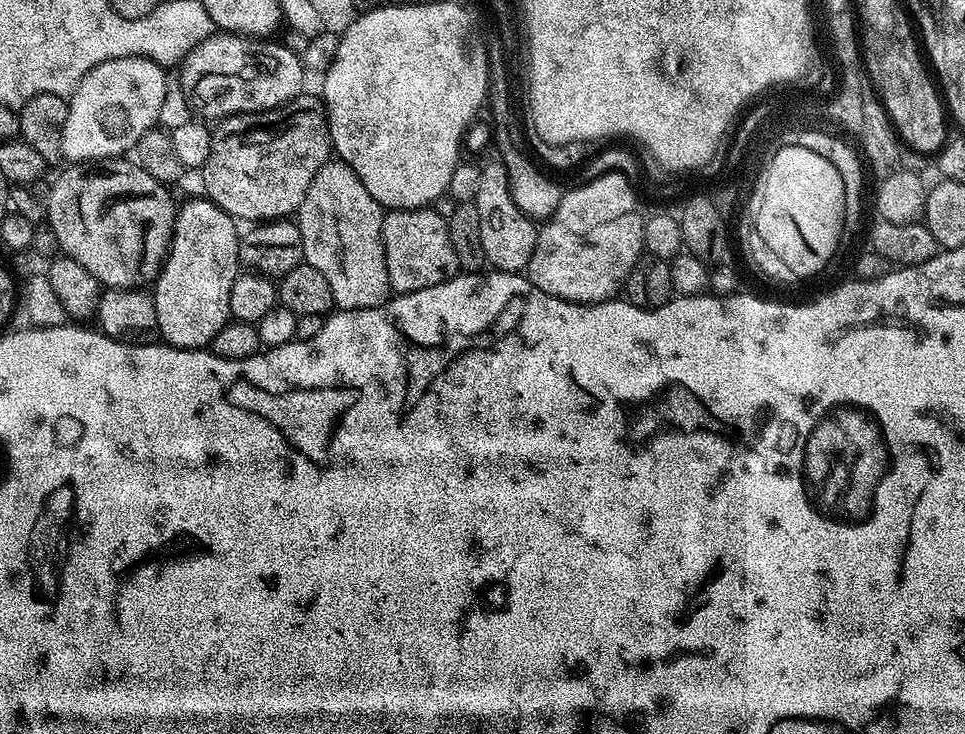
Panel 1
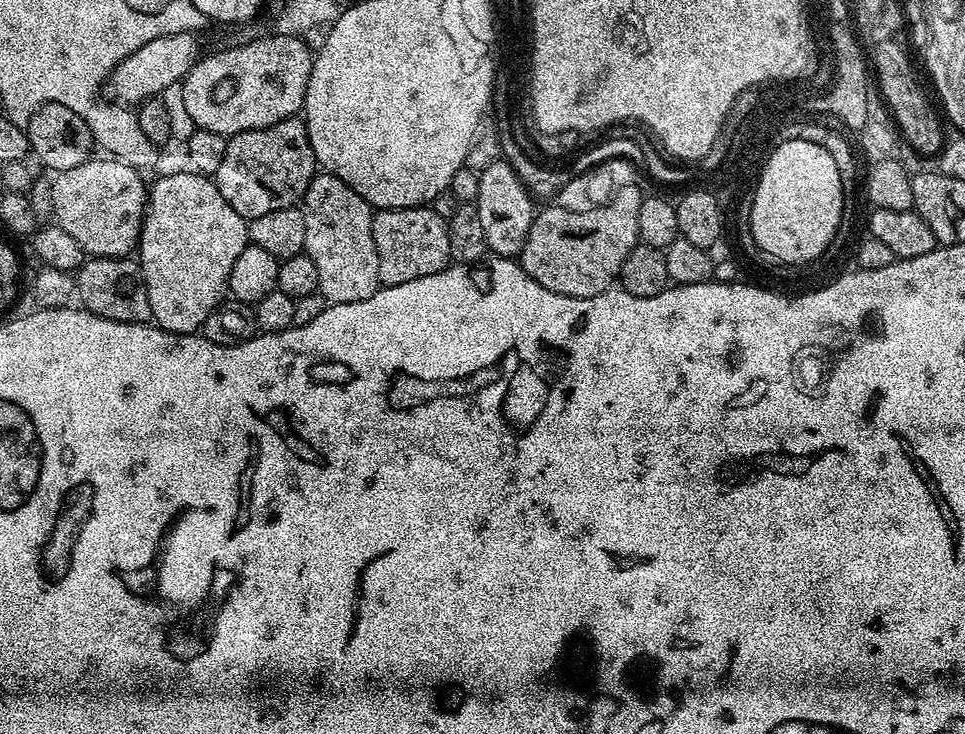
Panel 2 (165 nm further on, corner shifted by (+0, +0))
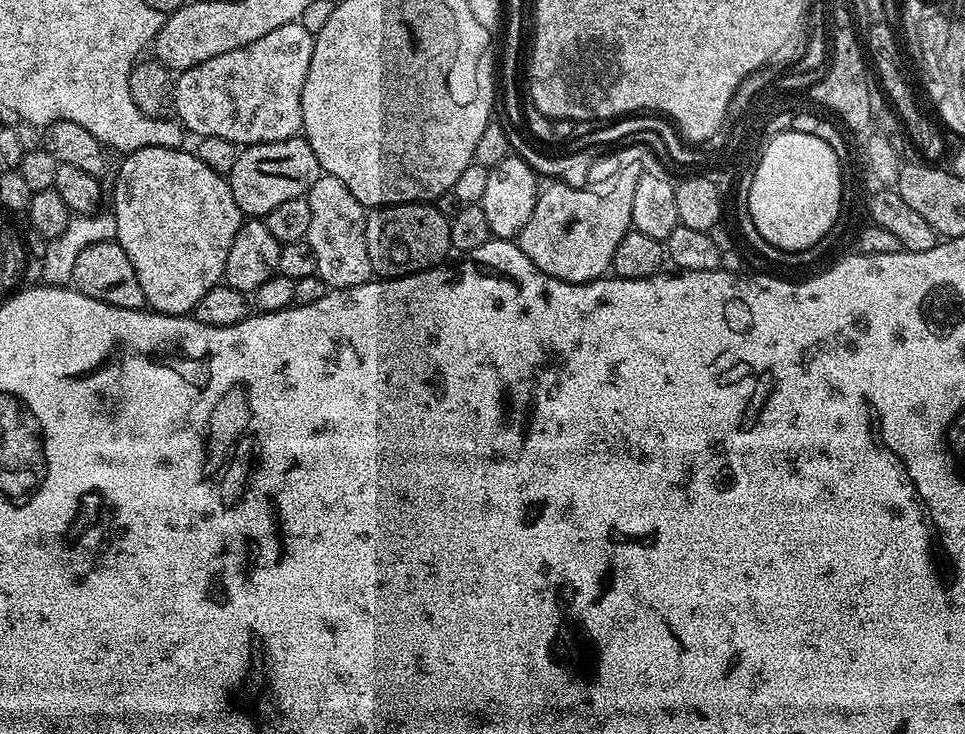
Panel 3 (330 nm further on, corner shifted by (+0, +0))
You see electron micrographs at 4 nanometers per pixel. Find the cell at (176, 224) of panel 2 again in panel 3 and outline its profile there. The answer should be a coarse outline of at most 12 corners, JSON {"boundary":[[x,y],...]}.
{"boundary":[[146,146],[112,188],[144,303],[186,316],[246,217],[195,151]]}

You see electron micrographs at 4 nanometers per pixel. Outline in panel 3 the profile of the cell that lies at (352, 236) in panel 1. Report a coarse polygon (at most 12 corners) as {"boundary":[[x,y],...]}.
{"boundary":[[322,174],[307,195],[310,250],[329,289],[373,279],[366,209]]}

